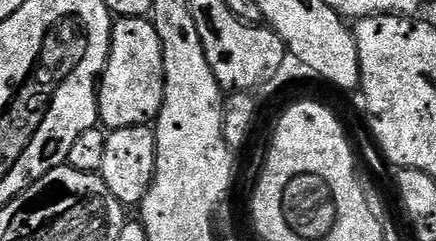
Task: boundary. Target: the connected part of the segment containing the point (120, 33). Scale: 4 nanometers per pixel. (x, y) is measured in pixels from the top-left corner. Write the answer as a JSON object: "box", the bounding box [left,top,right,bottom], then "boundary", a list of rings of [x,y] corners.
{"box":[98,17,164,129],"boundary":[[[119,17],[112,25],[110,54],[98,81],[99,123],[105,129],[148,126],[164,101],[164,55],[158,30],[151,19]]]}

